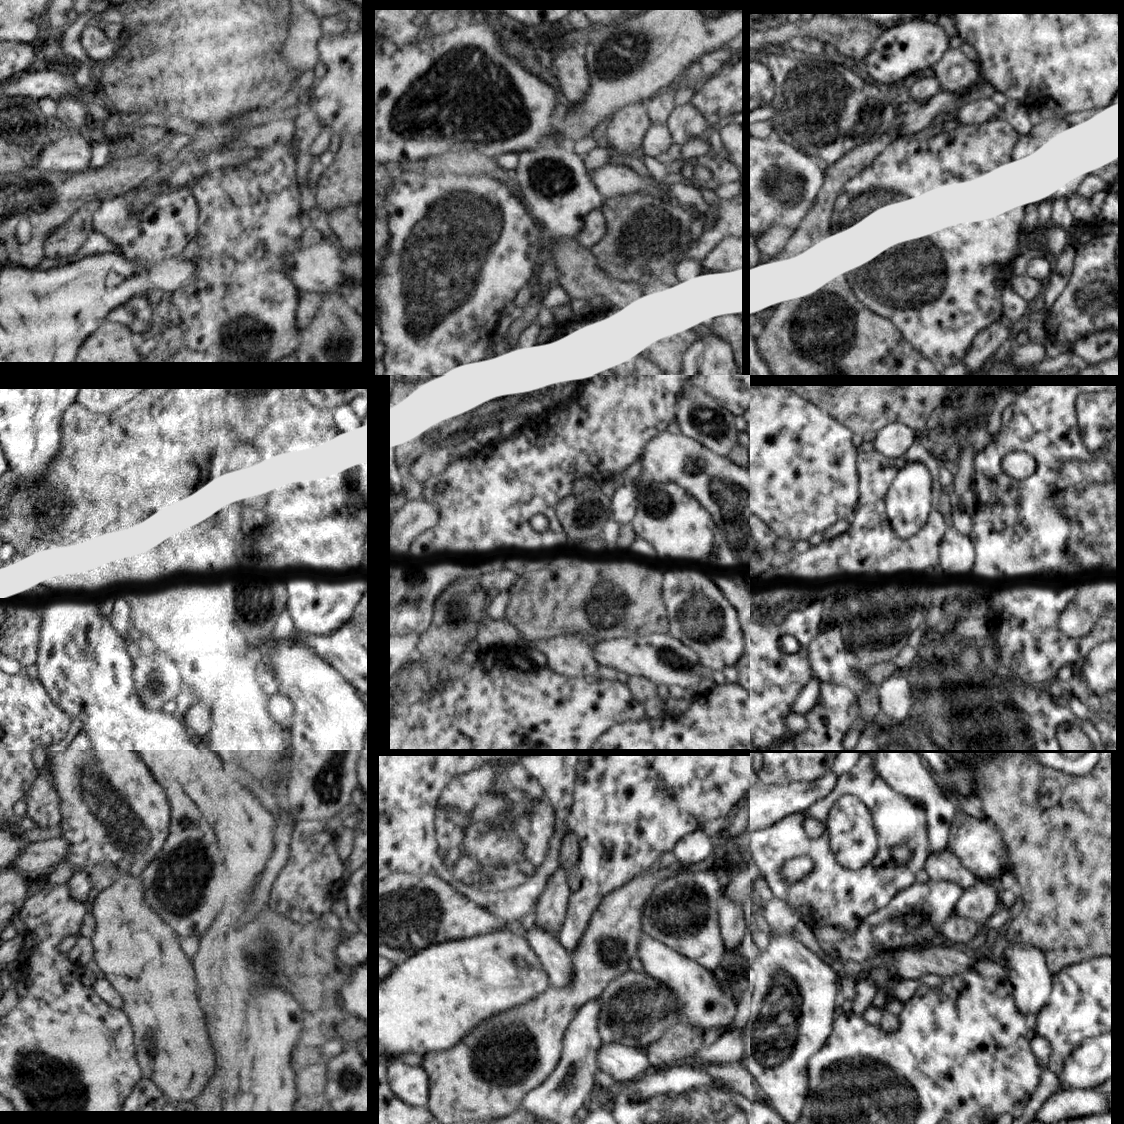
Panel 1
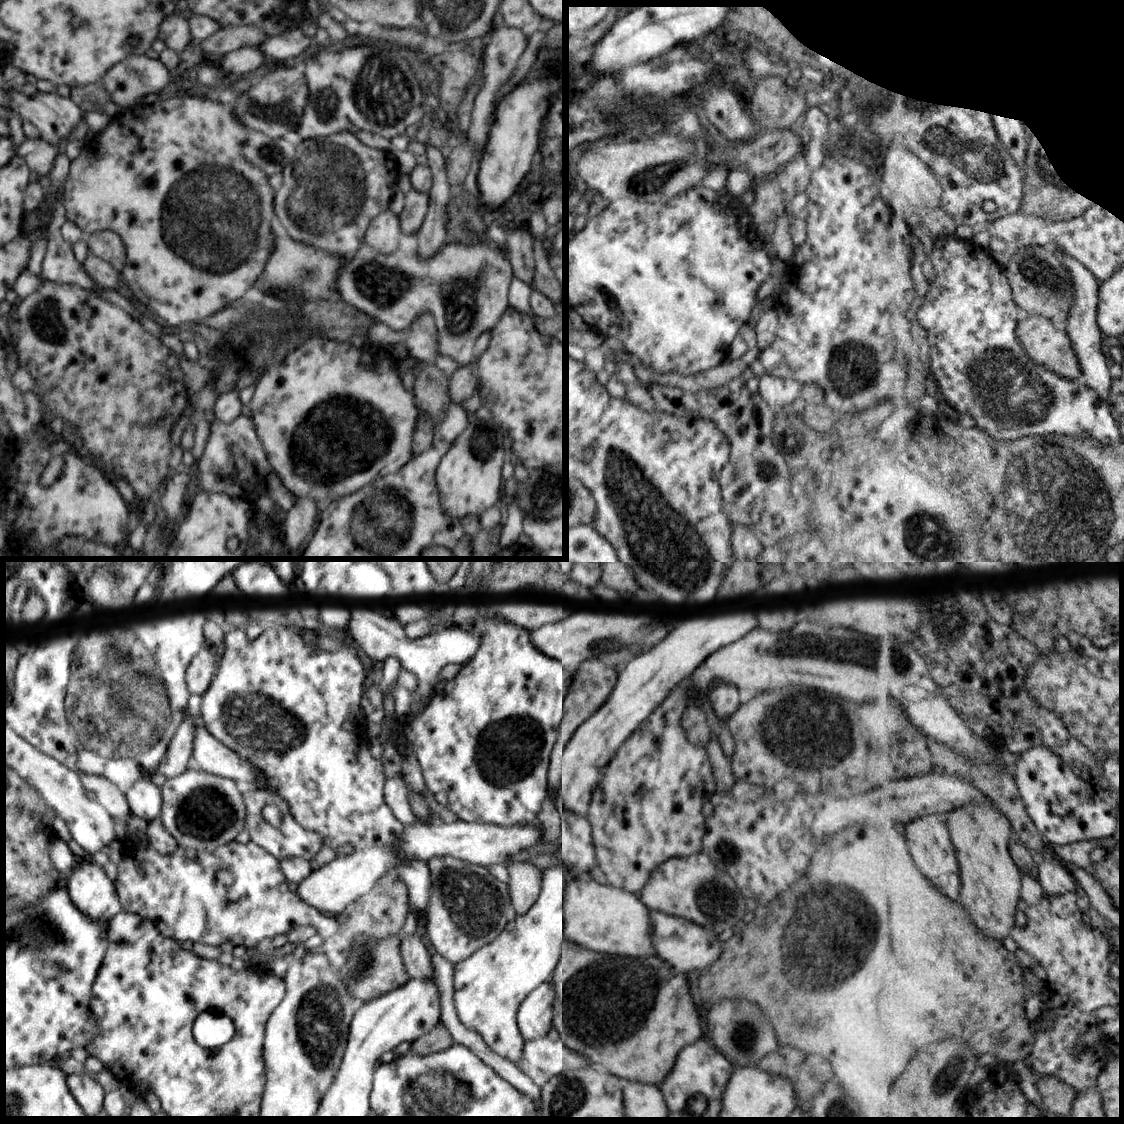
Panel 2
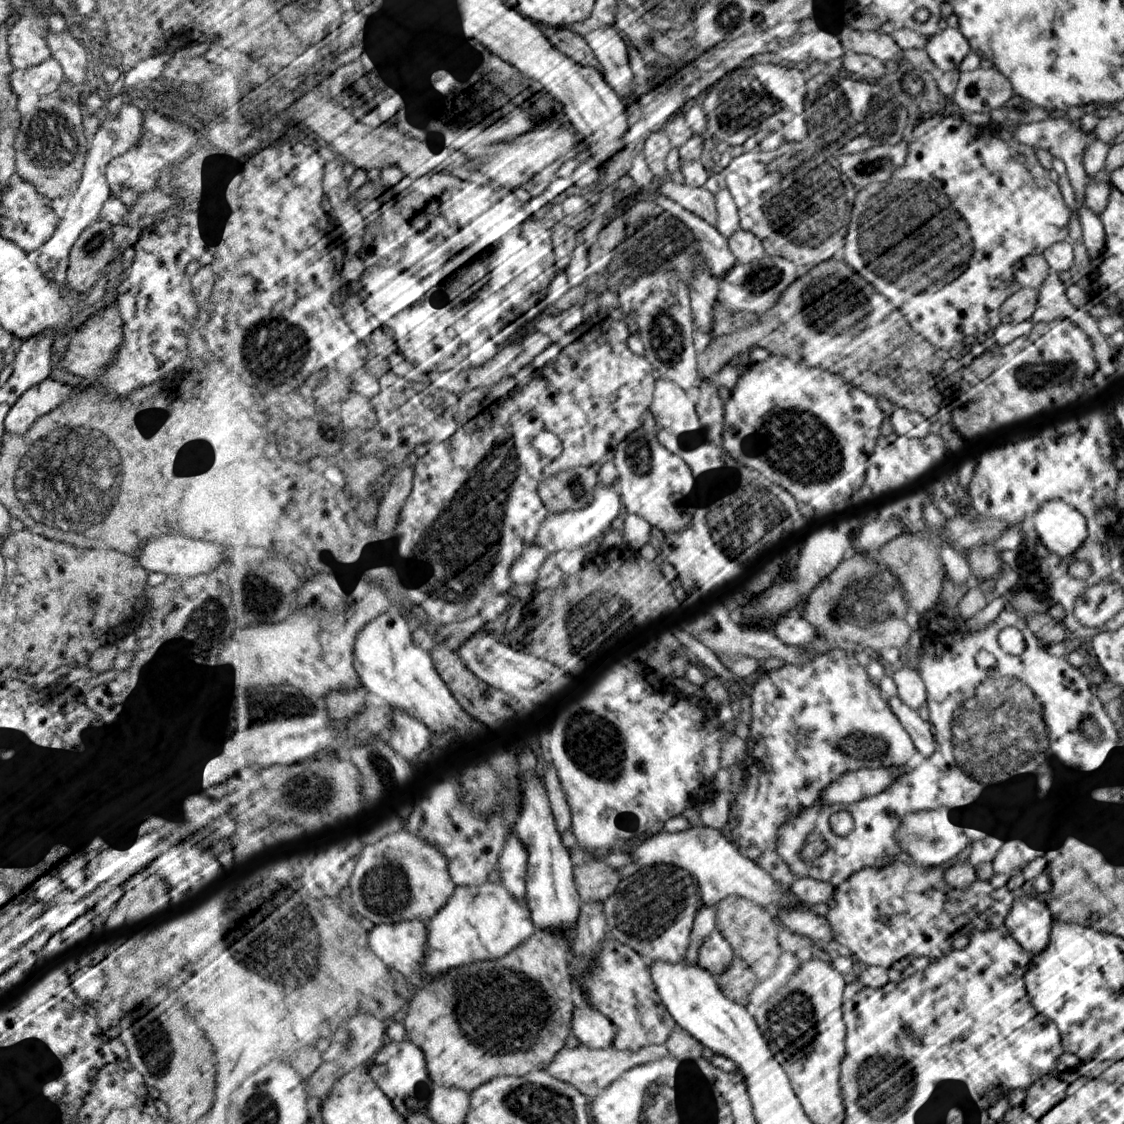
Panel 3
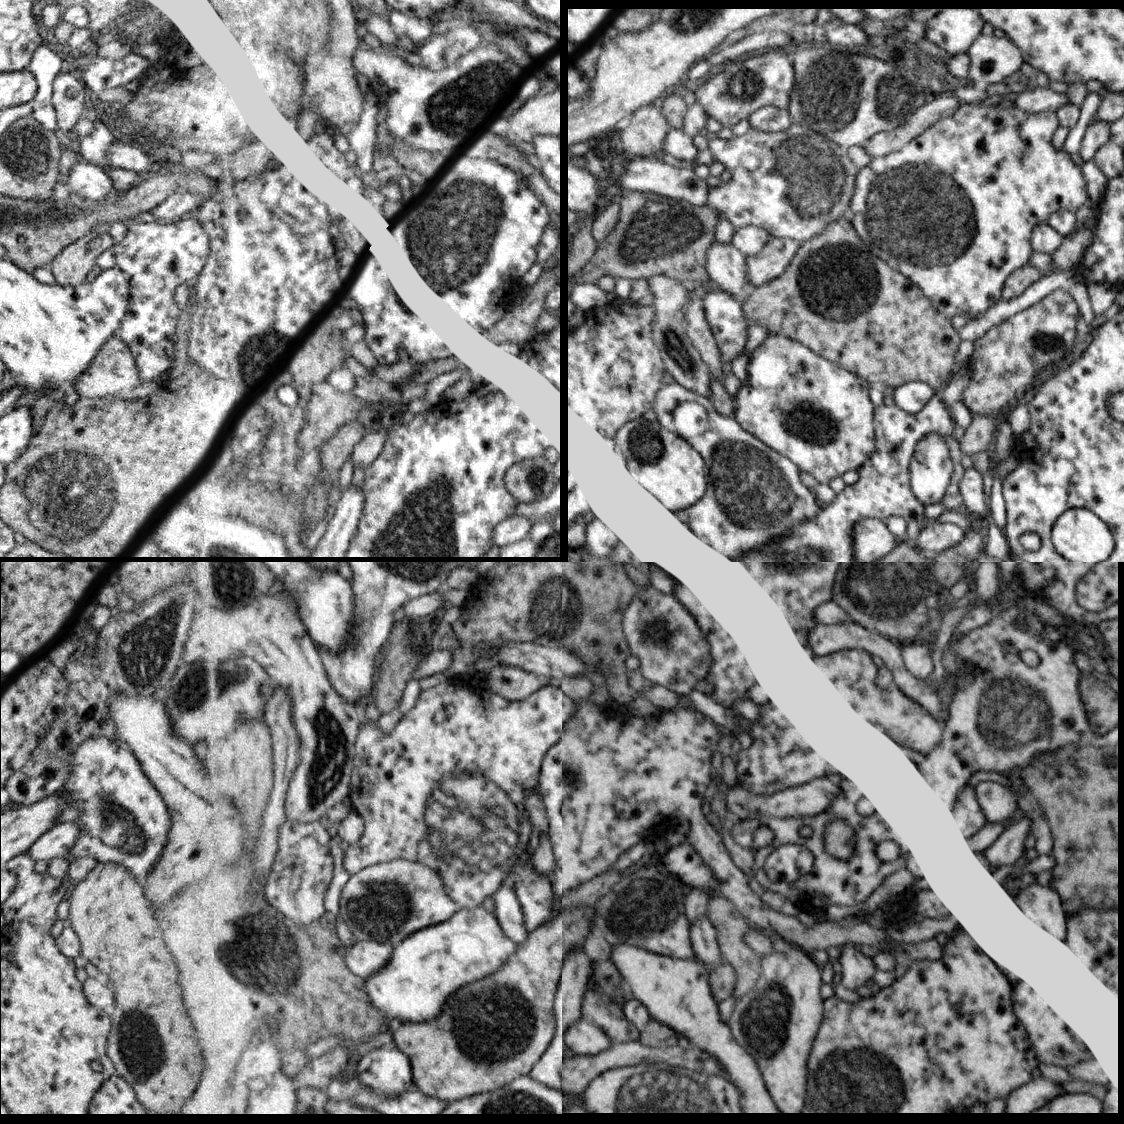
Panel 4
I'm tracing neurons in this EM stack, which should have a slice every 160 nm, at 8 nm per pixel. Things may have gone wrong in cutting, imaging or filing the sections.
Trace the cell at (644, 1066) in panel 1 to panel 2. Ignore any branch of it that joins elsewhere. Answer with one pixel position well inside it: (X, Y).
(532, 1016)

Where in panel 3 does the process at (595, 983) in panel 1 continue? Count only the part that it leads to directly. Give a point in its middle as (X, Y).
(509, 1018)

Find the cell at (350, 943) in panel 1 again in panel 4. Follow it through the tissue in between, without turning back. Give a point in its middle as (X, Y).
(367, 958)

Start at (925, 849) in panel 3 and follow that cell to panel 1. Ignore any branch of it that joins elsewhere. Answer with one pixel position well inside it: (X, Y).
(945, 866)

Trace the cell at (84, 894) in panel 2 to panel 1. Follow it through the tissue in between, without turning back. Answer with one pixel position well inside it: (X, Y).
(1031, 980)

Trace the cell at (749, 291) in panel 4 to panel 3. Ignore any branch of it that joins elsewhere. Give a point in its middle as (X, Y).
(717, 250)

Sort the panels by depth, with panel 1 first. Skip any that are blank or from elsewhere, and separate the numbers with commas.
1, 4, 3, 2

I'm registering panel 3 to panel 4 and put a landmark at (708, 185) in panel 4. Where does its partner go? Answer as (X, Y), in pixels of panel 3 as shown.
(709, 199)

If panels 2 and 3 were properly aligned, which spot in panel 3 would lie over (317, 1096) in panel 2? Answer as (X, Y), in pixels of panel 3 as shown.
(808, 1108)

